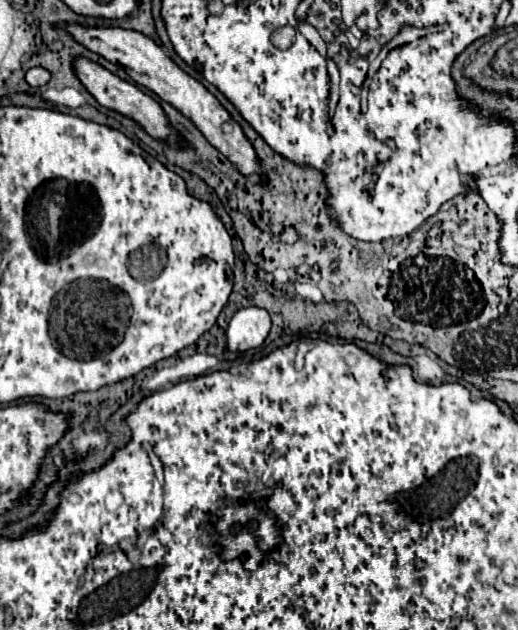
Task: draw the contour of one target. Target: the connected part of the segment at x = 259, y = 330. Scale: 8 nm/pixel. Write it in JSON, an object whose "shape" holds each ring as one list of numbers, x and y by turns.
{"shape":[[242,308,238,310,226,330,228,350,244,352,258,348,270,332,270,316,264,308]]}

